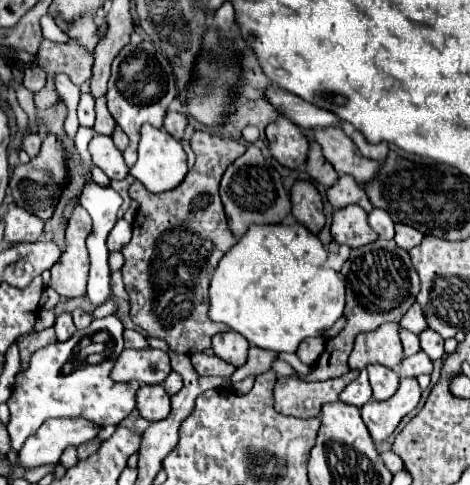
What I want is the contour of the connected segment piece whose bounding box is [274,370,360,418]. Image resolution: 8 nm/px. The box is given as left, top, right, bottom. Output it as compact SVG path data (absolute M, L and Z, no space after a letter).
M350 370L340 378L330 378L324 382L304 382L296 376L278 378L274 388L274 406L280 414L314 418L320 416L320 410L328 402L336 402L338 394L358 378L360 372Z

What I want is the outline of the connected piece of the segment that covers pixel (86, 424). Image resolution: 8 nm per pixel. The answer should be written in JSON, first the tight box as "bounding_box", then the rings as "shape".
{"bounding_box":[18,418,100,468],"shape":[[[52,418],[40,426],[40,430],[28,438],[24,450],[18,454],[18,462],[24,468],[40,464],[58,464],[66,448],[82,446],[94,440],[100,426],[86,418]]]}

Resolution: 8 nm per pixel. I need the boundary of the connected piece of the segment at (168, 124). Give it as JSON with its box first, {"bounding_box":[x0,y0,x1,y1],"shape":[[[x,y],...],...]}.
{"bounding_box":[164,110,188,140],"shape":[[[170,110],[170,112],[166,114],[166,120],[164,120],[164,130],[166,130],[168,134],[172,134],[176,140],[182,140],[186,124],[188,124],[186,114],[182,114],[182,112],[172,112],[172,110]]]}

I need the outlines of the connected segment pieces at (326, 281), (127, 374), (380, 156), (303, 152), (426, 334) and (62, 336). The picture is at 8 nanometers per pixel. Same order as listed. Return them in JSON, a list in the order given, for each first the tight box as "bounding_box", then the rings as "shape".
[{"bounding_box":[208,224,346,352],"shape":[[[302,224],[250,226],[212,274],[208,318],[240,332],[258,348],[296,352],[304,338],[320,336],[344,312],[346,283],[326,266],[326,258],[322,242]]]},{"bounding_box":[110,348,170,384],"shape":[[[144,348],[144,350],[124,350],[110,378],[116,382],[136,380],[140,384],[162,384],[170,374],[170,358],[164,350]]]},{"bounding_box":[350,130,388,162],"shape":[[[354,130],[354,132],[350,134],[350,138],[354,140],[354,144],[358,146],[358,150],[360,150],[366,158],[376,160],[376,162],[384,162],[386,154],[388,154],[388,144],[386,144],[386,142],[380,142],[380,144],[368,144],[366,138],[364,138],[358,130]]]},{"bounding_box":[266,116,308,170],"shape":[[[280,116],[266,128],[266,138],[270,142],[270,154],[286,168],[294,170],[306,162],[308,156],[308,138],[304,132]]]},{"bounding_box":[420,328,444,360],"shape":[[[426,328],[422,334],[420,334],[420,346],[422,350],[432,358],[432,360],[438,360],[444,356],[444,340],[440,338],[438,332]]]},{"bounding_box":[54,312,76,342],"shape":[[[62,312],[62,314],[56,318],[54,330],[56,330],[58,342],[68,340],[68,338],[76,332],[76,326],[74,326],[74,322],[72,322],[72,314],[70,314],[70,312]]]}]

